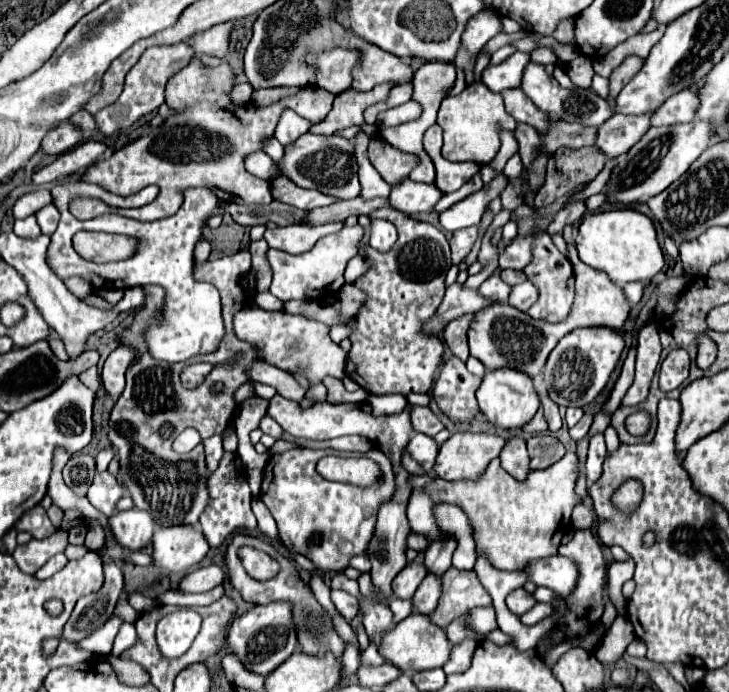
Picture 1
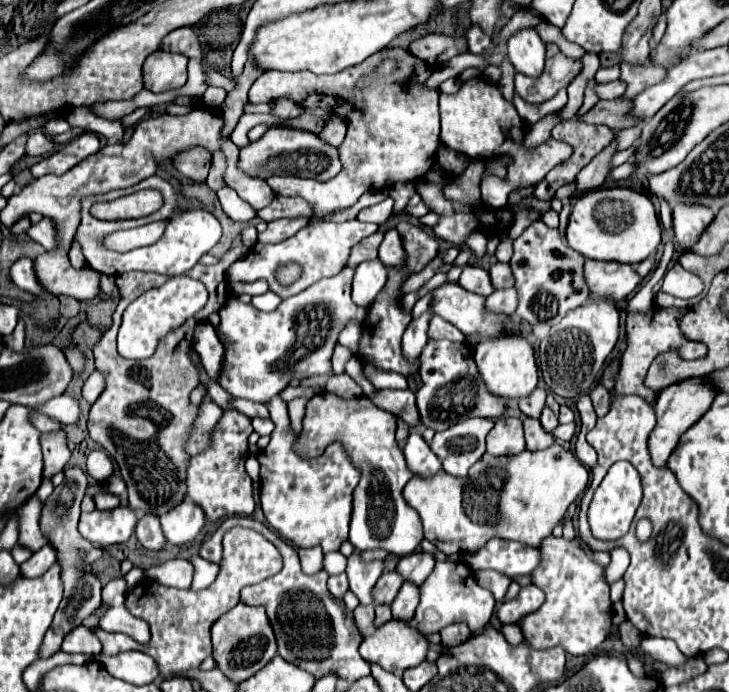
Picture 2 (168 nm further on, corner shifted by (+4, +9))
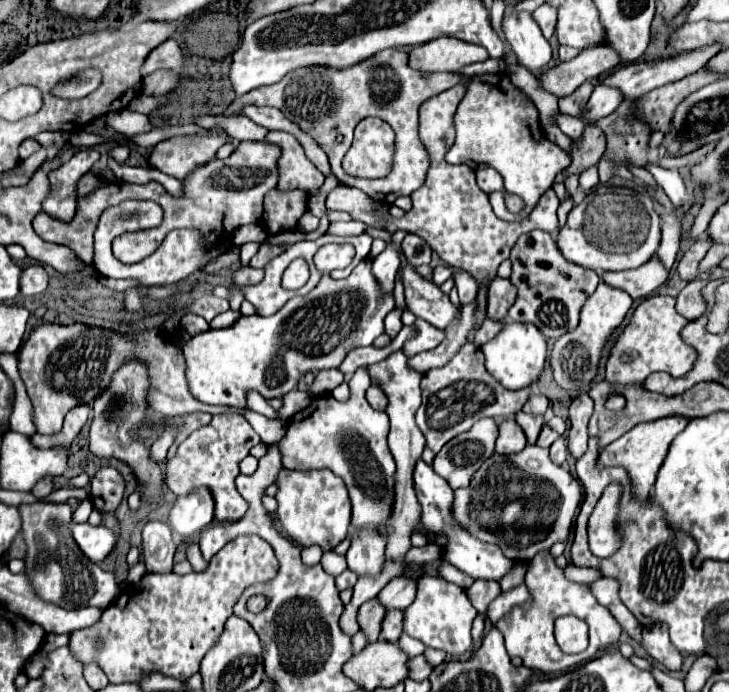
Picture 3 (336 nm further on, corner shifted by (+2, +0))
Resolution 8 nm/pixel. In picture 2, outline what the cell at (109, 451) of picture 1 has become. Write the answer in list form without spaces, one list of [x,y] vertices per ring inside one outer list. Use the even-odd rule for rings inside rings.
[[[93,450],[88,456],[88,474],[96,480],[96,482],[108,482],[112,472],[114,472],[114,466],[108,458],[108,454],[104,450]]]

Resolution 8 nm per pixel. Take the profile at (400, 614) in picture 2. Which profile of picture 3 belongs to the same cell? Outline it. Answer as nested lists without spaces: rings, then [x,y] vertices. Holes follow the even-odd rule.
[[[394,609],[388,611],[388,615],[382,621],[382,639],[398,643],[400,635],[402,635],[402,627],[404,627],[404,611],[402,609]]]

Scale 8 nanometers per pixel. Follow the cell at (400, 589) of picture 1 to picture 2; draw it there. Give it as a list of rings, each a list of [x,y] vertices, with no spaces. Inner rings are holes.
[[[396,570],[384,572],[384,574],[378,578],[378,582],[376,582],[374,590],[372,590],[374,602],[376,602],[376,604],[390,604],[390,602],[396,598],[402,582],[404,582],[404,580],[402,580],[402,576],[400,576]]]

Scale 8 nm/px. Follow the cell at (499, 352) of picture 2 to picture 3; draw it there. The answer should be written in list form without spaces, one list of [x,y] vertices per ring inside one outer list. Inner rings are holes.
[[[506,323],[506,327],[480,347],[486,357],[488,373],[508,391],[520,391],[534,385],[546,361],[546,337],[530,323]]]

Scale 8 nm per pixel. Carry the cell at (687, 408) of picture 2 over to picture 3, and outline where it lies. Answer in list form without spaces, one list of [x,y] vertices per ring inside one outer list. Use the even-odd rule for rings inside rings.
[[[672,415],[672,417],[664,417],[664,419],[656,419],[650,423],[638,423],[634,429],[630,429],[628,433],[624,433],[620,439],[612,441],[608,447],[604,447],[604,455],[600,457],[602,465],[610,465],[610,463],[622,463],[622,467],[626,467],[630,471],[630,477],[634,479],[634,491],[638,491],[638,495],[648,497],[656,477],[658,477],[658,469],[662,467],[662,461],[666,459],[668,447],[674,441],[674,437],[686,429],[686,425],[690,423],[690,419],[680,417],[680,415]]]

